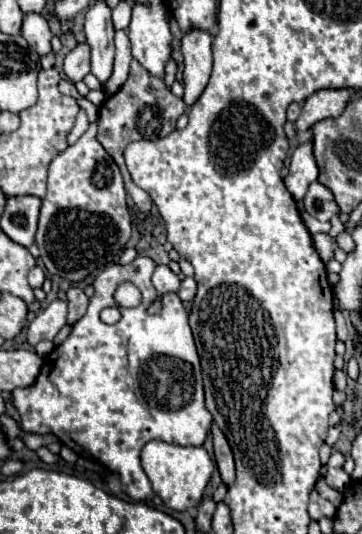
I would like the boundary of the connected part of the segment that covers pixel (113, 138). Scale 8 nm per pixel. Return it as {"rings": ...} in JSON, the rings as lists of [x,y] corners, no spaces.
{"rings":[[[136,60],[132,62],[130,68],[130,76],[126,80],[126,84],[112,96],[108,98],[102,108],[100,108],[100,120],[98,120],[98,142],[104,146],[104,150],[114,158],[114,162],[118,164],[118,168],[122,170],[124,176],[124,184],[126,184],[126,192],[128,196],[134,200],[136,208],[142,212],[150,212],[152,208],[152,200],[150,196],[138,188],[126,166],[124,166],[124,148],[130,142],[136,140],[154,140],[154,138],[164,138],[168,136],[174,128],[176,128],[176,120],[188,110],[188,106],[184,104],[182,98],[176,98],[166,86],[164,80],[148,76],[148,72],[144,72],[144,68],[140,68],[140,64],[136,64]]]}

